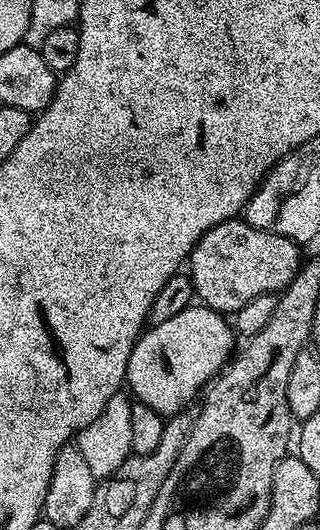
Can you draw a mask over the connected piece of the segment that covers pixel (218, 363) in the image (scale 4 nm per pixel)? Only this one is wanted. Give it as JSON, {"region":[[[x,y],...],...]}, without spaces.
{"region":[[[193,303],[176,316],[161,322],[160,325],[150,326],[144,330],[136,339],[130,351],[129,361],[126,363],[125,381],[134,393],[132,396],[164,417],[170,417],[184,410],[189,405],[187,403],[196,394],[197,397],[200,391],[226,368],[234,354],[235,337],[225,319],[224,314],[205,307],[203,304]]]}

